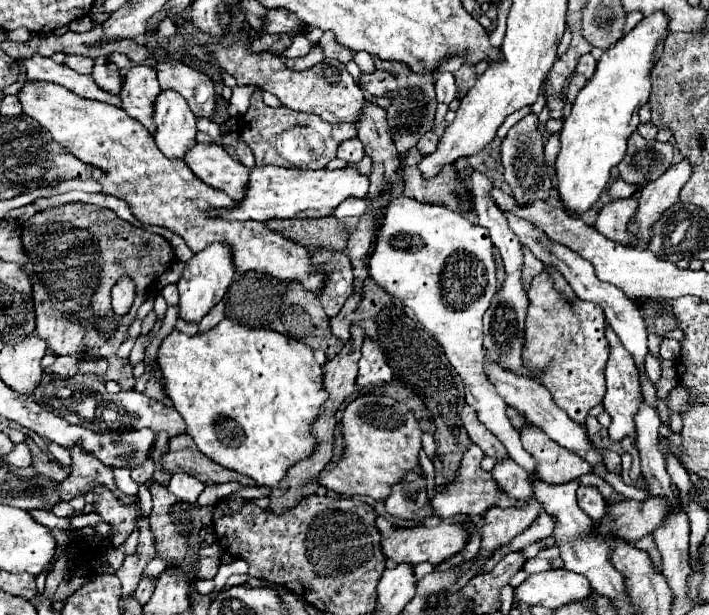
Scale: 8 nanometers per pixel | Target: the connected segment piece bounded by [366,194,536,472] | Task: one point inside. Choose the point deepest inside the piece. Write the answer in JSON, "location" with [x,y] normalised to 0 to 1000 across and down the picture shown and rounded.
{"location":[618,428]}

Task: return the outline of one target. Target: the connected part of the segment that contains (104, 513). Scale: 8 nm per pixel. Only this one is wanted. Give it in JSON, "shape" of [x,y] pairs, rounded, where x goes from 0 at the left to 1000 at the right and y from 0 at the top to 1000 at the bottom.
{"shape":[[[138,787],[133,790],[133,820],[135,820],[135,833],[144,839],[147,849],[152,849],[155,855],[161,855],[161,872],[158,872],[158,888],[169,888],[181,872],[183,865],[189,862],[189,852],[192,852],[192,820],[172,820],[166,813],[166,807]]]}

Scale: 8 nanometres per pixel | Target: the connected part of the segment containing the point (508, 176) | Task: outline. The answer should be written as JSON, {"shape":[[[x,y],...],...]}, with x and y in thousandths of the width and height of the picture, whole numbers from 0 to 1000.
{"shape":[[[745,185],[742,192],[728,198],[717,211],[717,218],[708,224],[708,234],[705,234],[711,293],[717,296],[717,302],[722,302],[722,319],[736,335],[742,335],[745,328],[756,328],[756,325],[773,325],[776,309],[779,309],[779,270],[770,267],[764,224],[770,224],[770,211],[762,208],[759,189]]]}

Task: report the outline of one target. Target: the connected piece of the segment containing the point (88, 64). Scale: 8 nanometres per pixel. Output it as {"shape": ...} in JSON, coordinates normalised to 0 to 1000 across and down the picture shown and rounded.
{"shape":[[[99,91],[99,94],[93,94],[93,104],[113,120],[130,120],[133,98],[124,91]]]}

